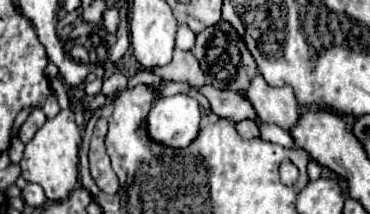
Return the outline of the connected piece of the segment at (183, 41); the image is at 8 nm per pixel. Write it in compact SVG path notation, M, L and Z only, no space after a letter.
M180 25L180 27L178 27L178 33L176 33L176 45L178 45L180 49L192 49L194 39L196 39L196 35L192 33L192 29L190 29L188 25Z

